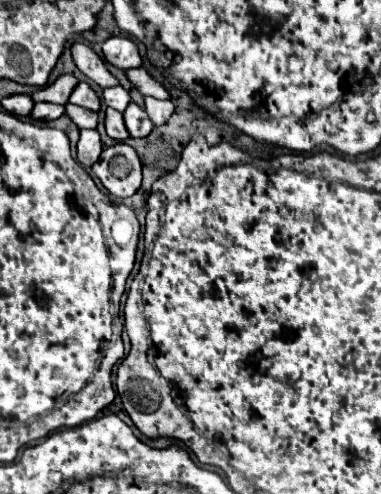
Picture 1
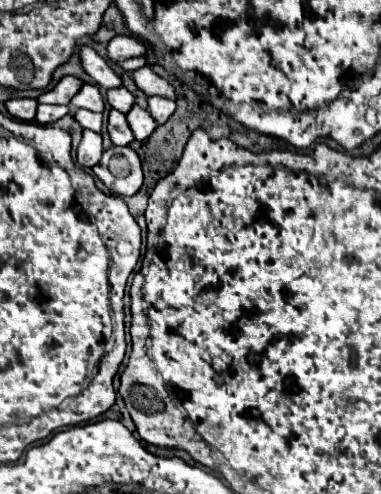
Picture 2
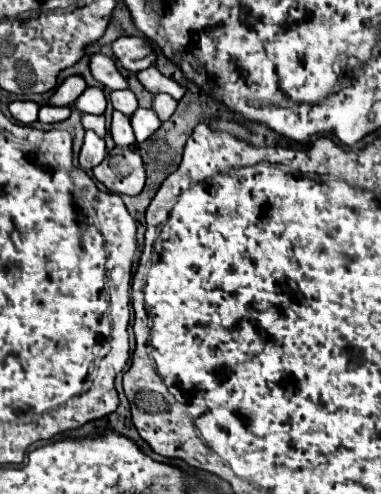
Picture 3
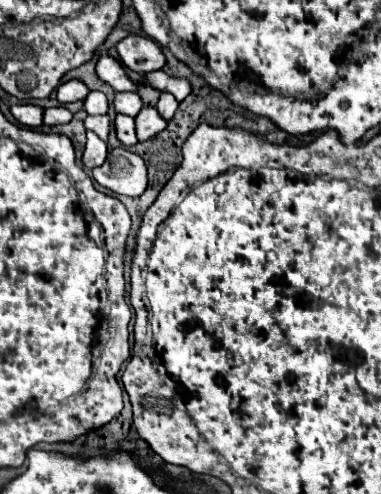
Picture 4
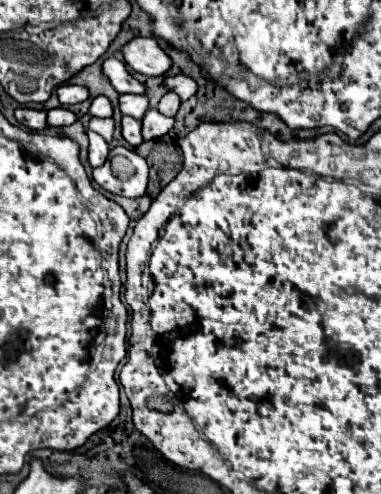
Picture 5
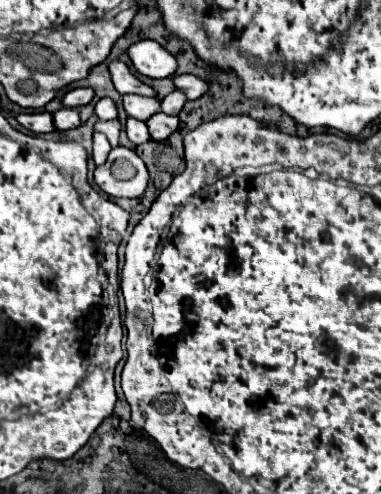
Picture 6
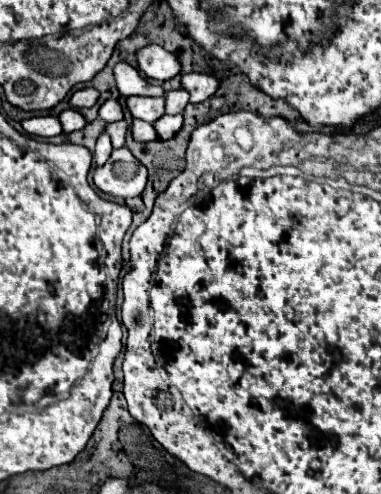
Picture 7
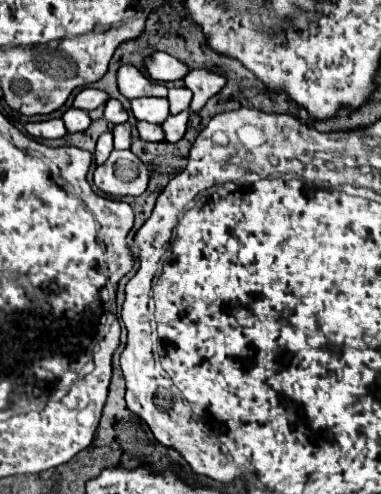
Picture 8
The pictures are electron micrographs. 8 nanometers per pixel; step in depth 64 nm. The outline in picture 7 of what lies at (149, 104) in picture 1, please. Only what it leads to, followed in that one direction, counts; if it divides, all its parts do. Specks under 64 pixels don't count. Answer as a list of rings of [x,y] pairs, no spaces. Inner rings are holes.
[[[184,88],[170,90],[166,94],[166,114],[180,114],[180,112],[184,112],[184,108],[188,104],[188,98],[190,98],[190,94]]]

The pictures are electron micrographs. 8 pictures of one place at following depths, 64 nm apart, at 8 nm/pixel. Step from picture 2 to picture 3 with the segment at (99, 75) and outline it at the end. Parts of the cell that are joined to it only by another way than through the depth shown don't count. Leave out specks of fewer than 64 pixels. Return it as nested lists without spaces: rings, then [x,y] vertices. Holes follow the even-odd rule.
[[[94,54],[90,60],[90,70],[92,70],[92,76],[110,90],[126,90],[128,88],[126,78],[120,74],[120,70],[116,68],[116,62],[110,56]]]

